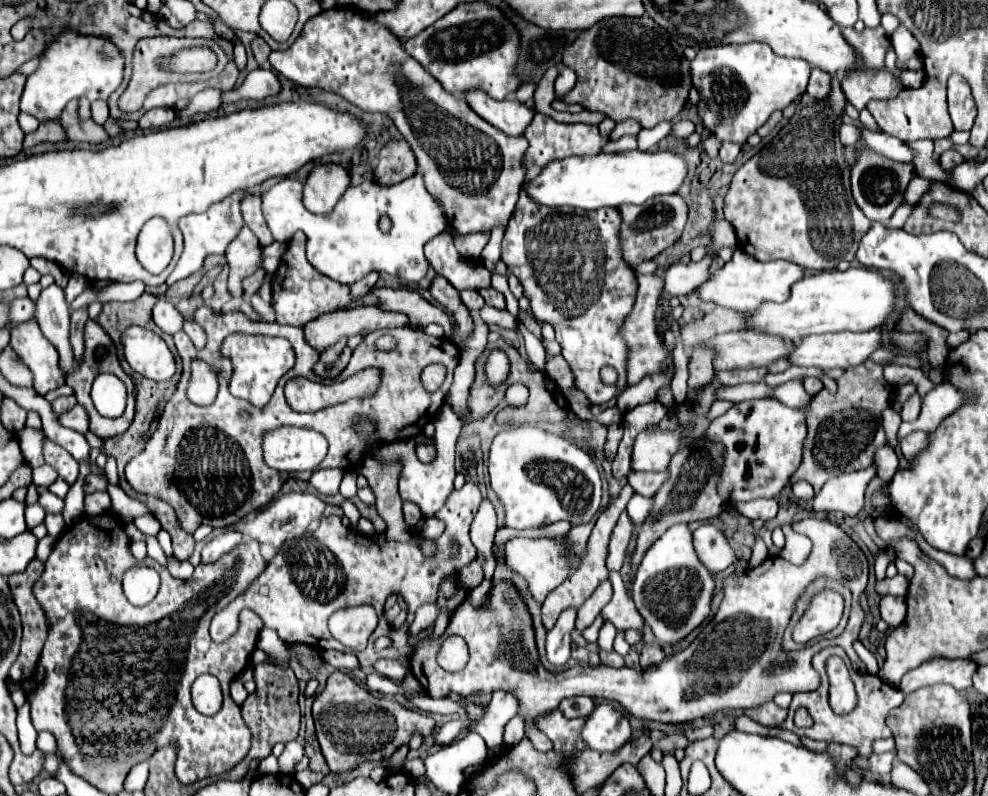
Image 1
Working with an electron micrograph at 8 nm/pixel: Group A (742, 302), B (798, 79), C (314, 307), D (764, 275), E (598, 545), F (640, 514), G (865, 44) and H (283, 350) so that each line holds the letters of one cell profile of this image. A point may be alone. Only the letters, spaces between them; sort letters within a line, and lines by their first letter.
A D
B
C
E
F
G
H

